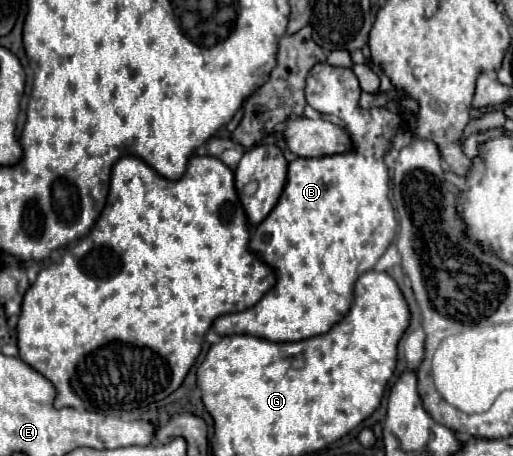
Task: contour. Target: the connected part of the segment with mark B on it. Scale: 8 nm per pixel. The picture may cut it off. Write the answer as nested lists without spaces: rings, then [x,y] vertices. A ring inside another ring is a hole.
[[[317,63],[307,75],[307,103],[323,115],[335,115],[343,119],[345,129],[351,133],[365,133],[365,143],[359,143],[359,137],[353,137],[355,147],[347,153],[315,157],[315,159],[295,159],[287,167],[287,187],[273,207],[273,211],[257,225],[251,235],[251,251],[267,263],[277,277],[277,283],[263,299],[241,311],[217,317],[213,321],[213,331],[219,335],[227,333],[247,333],[263,337],[267,341],[301,341],[315,335],[327,333],[337,321],[341,321],[353,301],[353,285],[357,277],[365,271],[371,271],[377,259],[385,253],[395,237],[395,209],[389,201],[389,169],[383,163],[385,153],[391,147],[395,131],[405,129],[401,113],[391,113],[387,107],[359,107],[361,87],[351,69],[333,67],[329,63]]]

